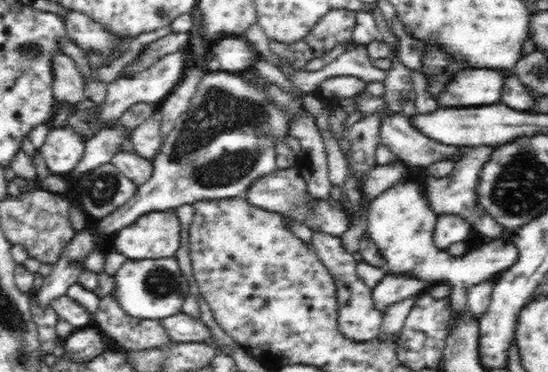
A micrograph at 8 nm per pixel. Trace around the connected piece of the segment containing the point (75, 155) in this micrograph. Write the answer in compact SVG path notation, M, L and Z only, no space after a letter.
M70 127L50 128L50 133L38 152L54 175L63 176L74 170L82 158L87 140Z

